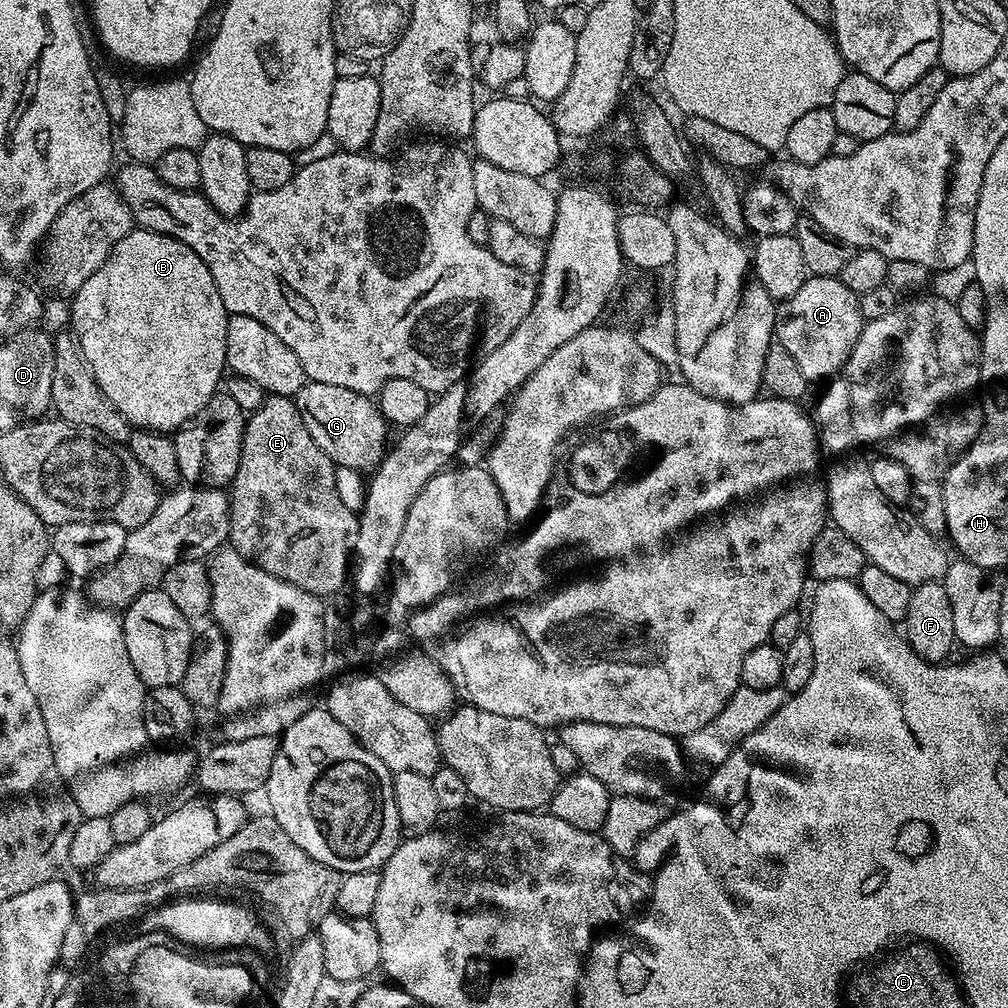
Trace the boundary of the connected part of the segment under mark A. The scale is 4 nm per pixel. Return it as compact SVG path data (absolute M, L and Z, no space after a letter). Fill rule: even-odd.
M809 275L790 298L776 304L775 343L786 346L798 370L810 382L827 381L843 373L866 321L862 318L860 298L835 276Z

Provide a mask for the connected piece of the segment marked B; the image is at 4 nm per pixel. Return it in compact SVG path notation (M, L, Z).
M134 230L126 234L126 238L122 238L122 242L114 246L106 262L102 262L102 266L98 266L98 270L94 270L94 274L90 274L86 282L82 282L75 296L71 297L70 304L72 304L70 331L80 344L81 354L86 358L102 394L106 394L114 410L118 410L118 414L122 414L122 418L126 418L133 429L175 433L185 424L195 420L197 414L206 406L206 402L210 402L210 398L215 396L221 387L226 376L226 326L230 314L222 302L222 294L218 294L218 286L214 286L214 278L210 278L210 270L206 270L206 262L202 262L202 258L198 258L198 254L190 250L190 246L157 232Z

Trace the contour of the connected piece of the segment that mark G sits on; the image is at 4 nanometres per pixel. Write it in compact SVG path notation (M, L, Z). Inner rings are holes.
M308 380L297 390L294 399L306 430L310 430L310 438L318 442L337 468L353 468L364 474L384 459L390 425L372 396L346 390L346 386L326 386L326 382Z

